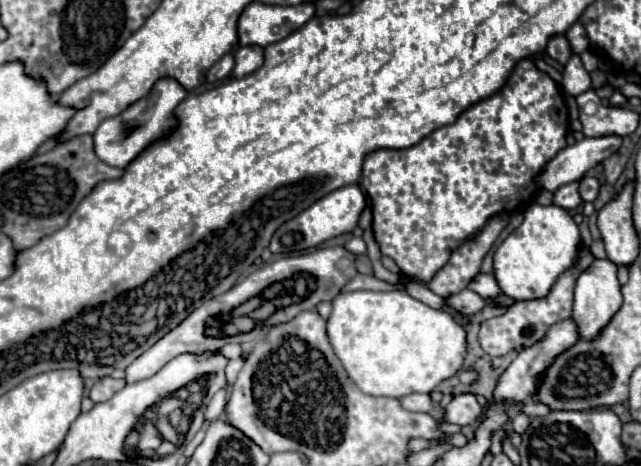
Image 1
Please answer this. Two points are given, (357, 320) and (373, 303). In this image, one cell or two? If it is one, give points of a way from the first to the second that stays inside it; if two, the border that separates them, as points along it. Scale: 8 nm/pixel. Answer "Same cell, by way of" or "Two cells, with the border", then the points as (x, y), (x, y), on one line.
Same cell, by way of (365, 312)

